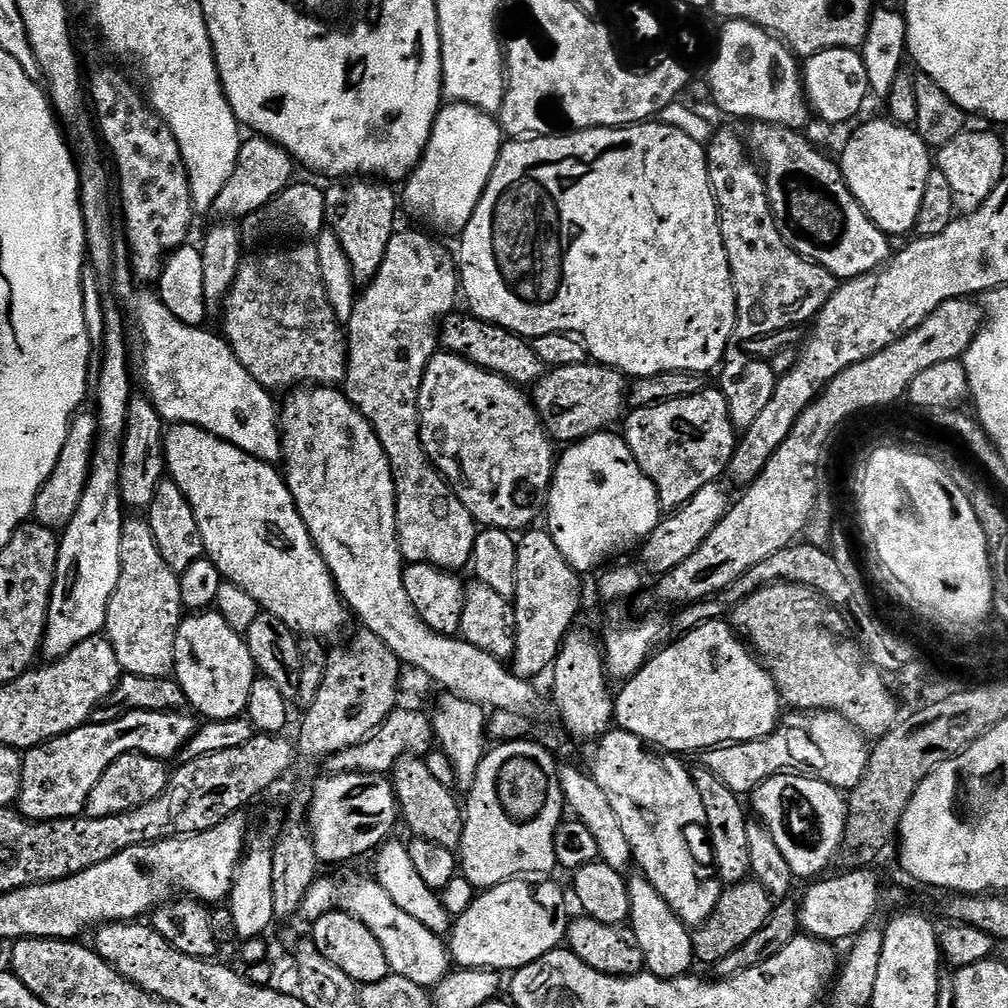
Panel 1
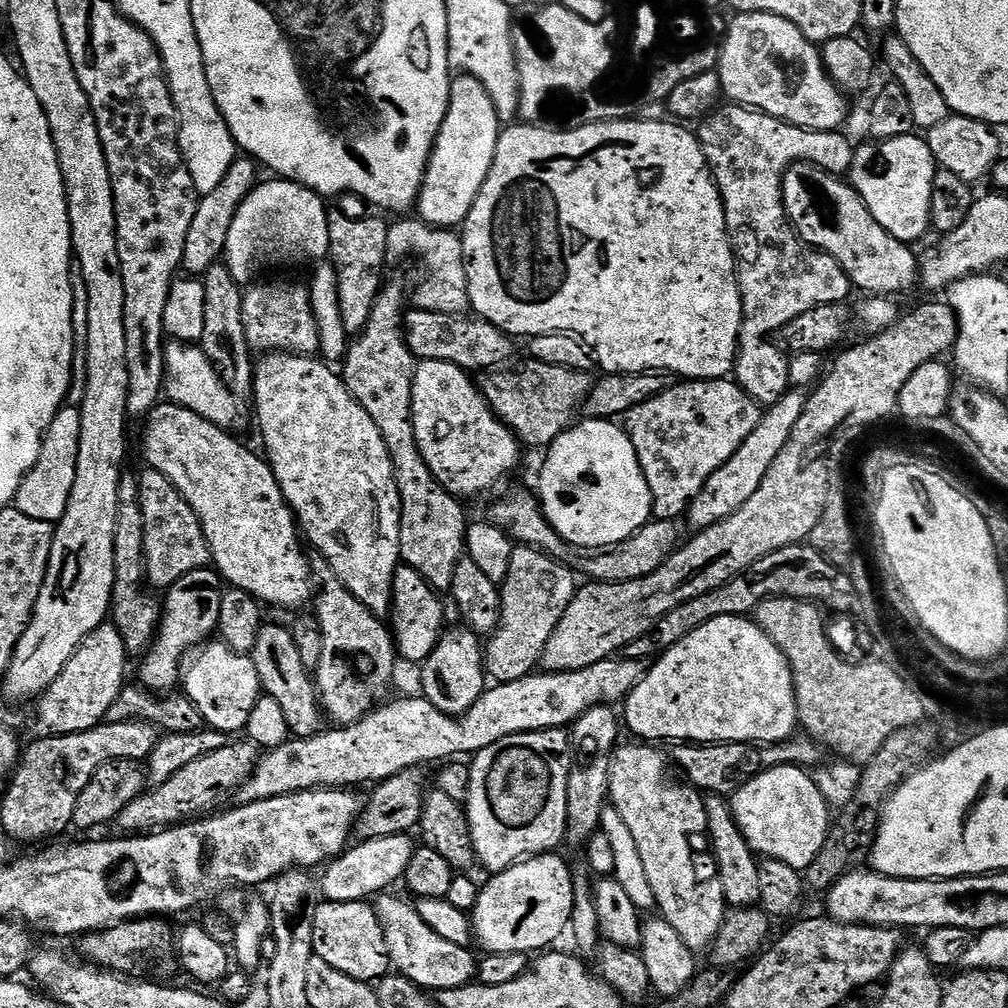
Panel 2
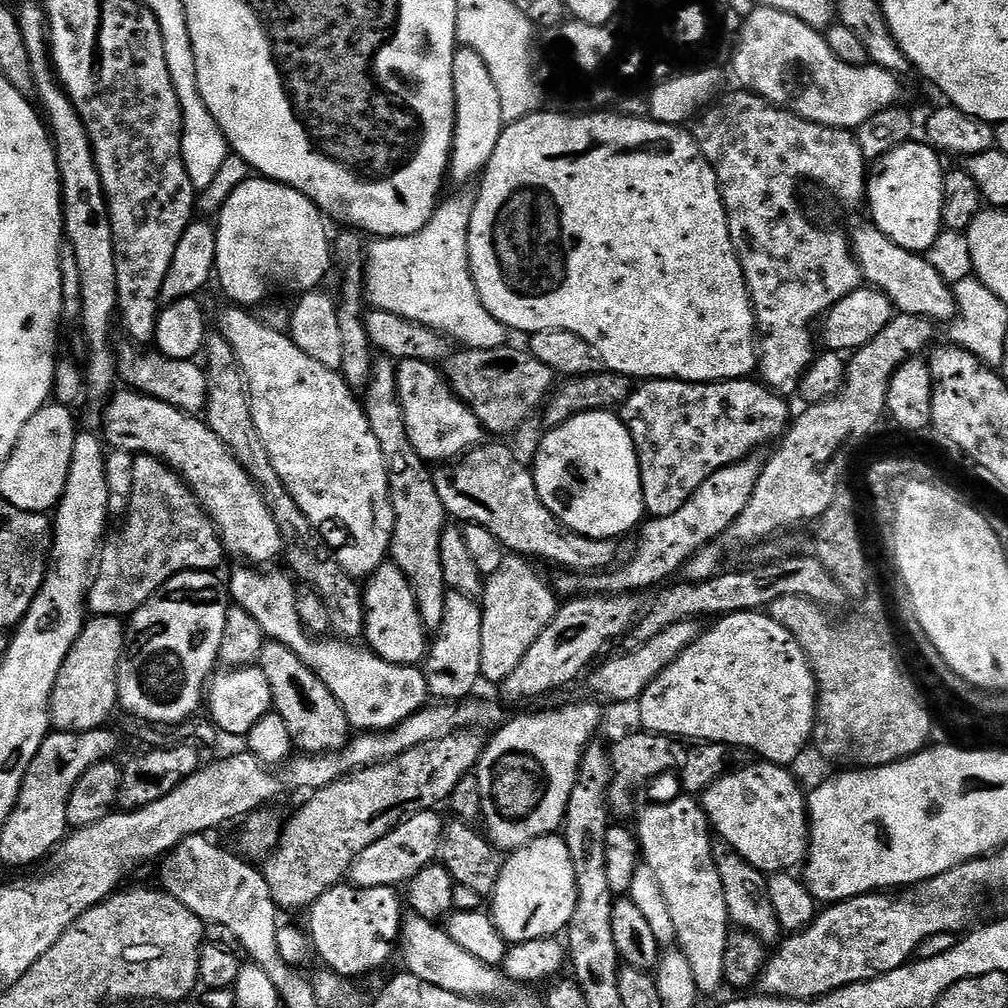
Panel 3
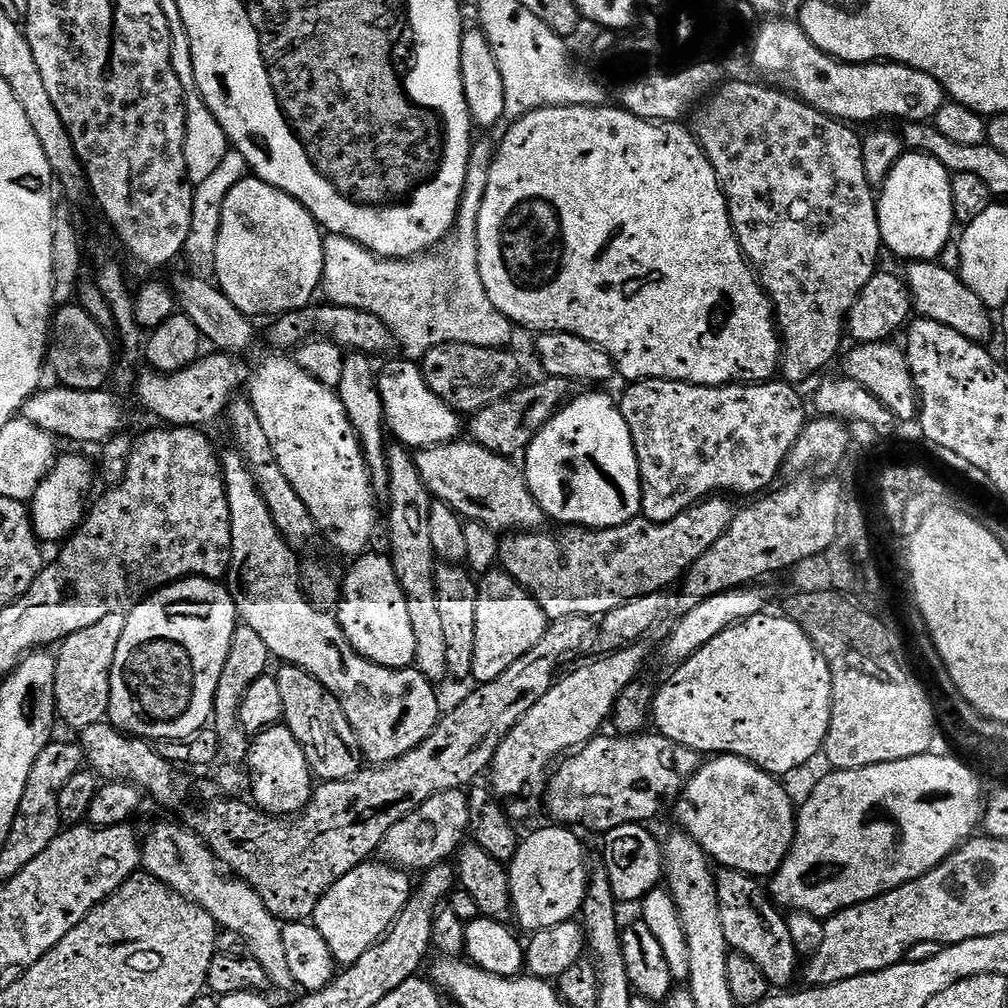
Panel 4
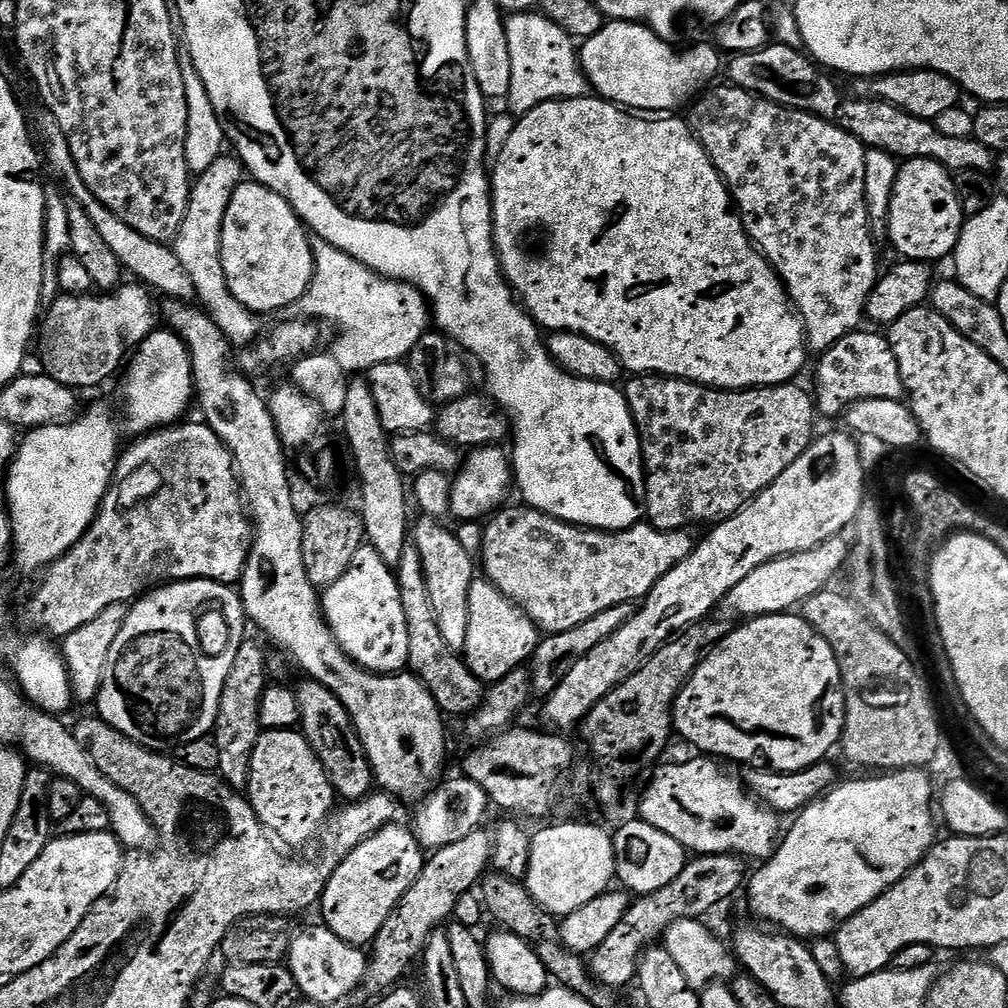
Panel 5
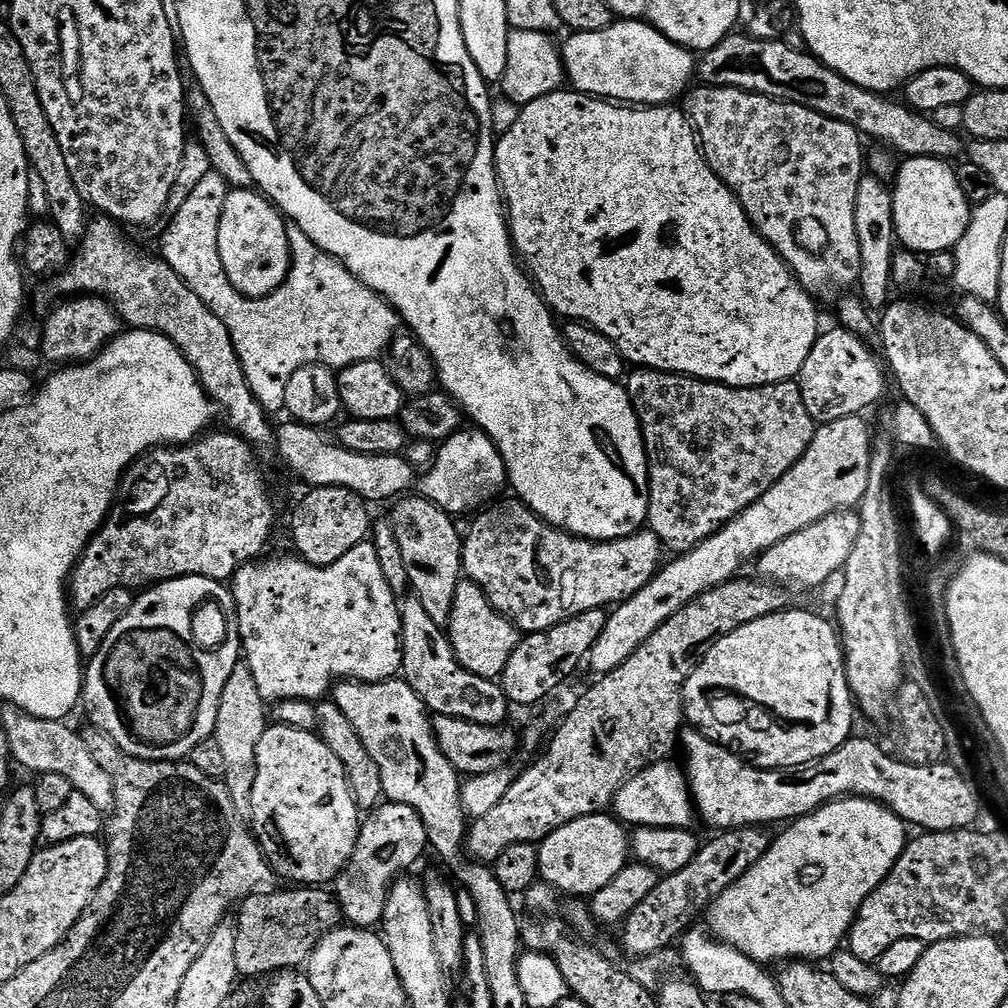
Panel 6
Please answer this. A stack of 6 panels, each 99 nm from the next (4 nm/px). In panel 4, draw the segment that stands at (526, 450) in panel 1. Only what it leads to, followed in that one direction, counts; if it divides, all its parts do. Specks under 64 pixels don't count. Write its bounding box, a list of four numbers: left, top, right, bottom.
[378,358,462,450]

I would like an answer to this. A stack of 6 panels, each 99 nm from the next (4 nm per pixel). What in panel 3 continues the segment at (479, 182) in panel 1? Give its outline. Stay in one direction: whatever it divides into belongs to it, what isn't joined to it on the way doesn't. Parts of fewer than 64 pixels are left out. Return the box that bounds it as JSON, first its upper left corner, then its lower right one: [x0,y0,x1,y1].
[450,50,506,186]

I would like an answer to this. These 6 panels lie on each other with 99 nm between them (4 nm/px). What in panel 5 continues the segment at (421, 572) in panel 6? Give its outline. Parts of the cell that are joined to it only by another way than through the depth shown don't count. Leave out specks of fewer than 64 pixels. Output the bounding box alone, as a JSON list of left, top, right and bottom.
[414,518,474,653]

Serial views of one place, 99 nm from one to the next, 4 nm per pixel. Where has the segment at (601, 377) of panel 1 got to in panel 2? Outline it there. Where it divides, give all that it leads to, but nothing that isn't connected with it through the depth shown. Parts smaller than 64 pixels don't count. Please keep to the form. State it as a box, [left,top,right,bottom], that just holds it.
[478,359,593,449]

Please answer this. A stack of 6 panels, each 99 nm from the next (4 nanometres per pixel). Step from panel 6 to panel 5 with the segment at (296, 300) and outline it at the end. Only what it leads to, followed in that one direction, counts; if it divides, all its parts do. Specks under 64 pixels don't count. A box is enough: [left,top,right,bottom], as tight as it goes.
[174,156,430,374]

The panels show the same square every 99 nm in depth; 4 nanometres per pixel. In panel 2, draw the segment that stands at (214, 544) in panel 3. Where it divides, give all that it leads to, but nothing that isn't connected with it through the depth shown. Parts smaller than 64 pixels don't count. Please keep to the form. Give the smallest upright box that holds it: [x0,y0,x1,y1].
[138,470,213,590]

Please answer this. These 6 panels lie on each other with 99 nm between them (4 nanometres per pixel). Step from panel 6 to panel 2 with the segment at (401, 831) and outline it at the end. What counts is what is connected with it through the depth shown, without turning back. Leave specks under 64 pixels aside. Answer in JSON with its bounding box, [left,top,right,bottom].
[314,901,389,982]

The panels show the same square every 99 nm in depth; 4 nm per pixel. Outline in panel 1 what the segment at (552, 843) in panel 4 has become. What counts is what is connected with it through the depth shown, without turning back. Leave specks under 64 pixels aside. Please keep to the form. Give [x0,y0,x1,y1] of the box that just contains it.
[446,878,570,970]

